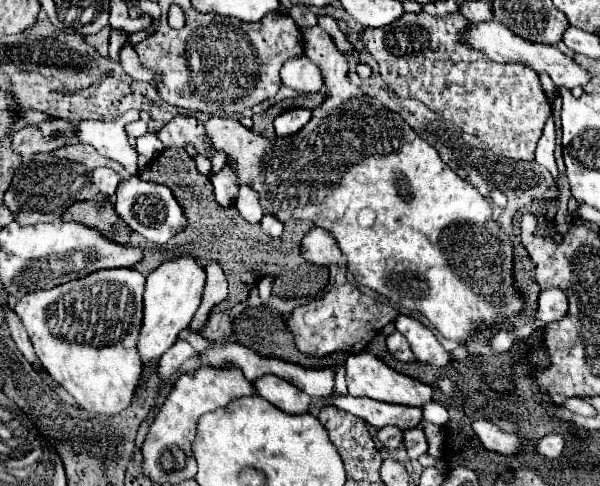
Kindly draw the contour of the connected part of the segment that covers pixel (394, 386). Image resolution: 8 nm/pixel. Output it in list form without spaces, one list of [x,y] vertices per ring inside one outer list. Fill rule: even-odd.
[[[371,352],[349,354],[347,360],[345,360],[345,368],[347,368],[347,386],[349,386],[351,396],[365,396],[365,398],[373,398],[373,400],[379,400],[379,402],[401,404],[401,406],[417,406],[417,408],[431,402],[431,394],[433,394],[431,386],[421,384],[419,380],[413,380],[405,374],[395,372],[393,368],[389,368],[385,362],[381,362]]]

